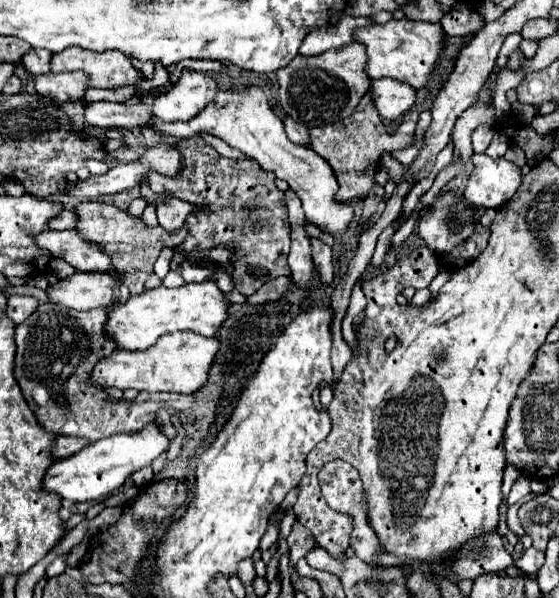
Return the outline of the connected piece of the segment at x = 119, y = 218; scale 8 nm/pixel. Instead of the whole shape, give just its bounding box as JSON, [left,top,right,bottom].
[74,202,186,294]

